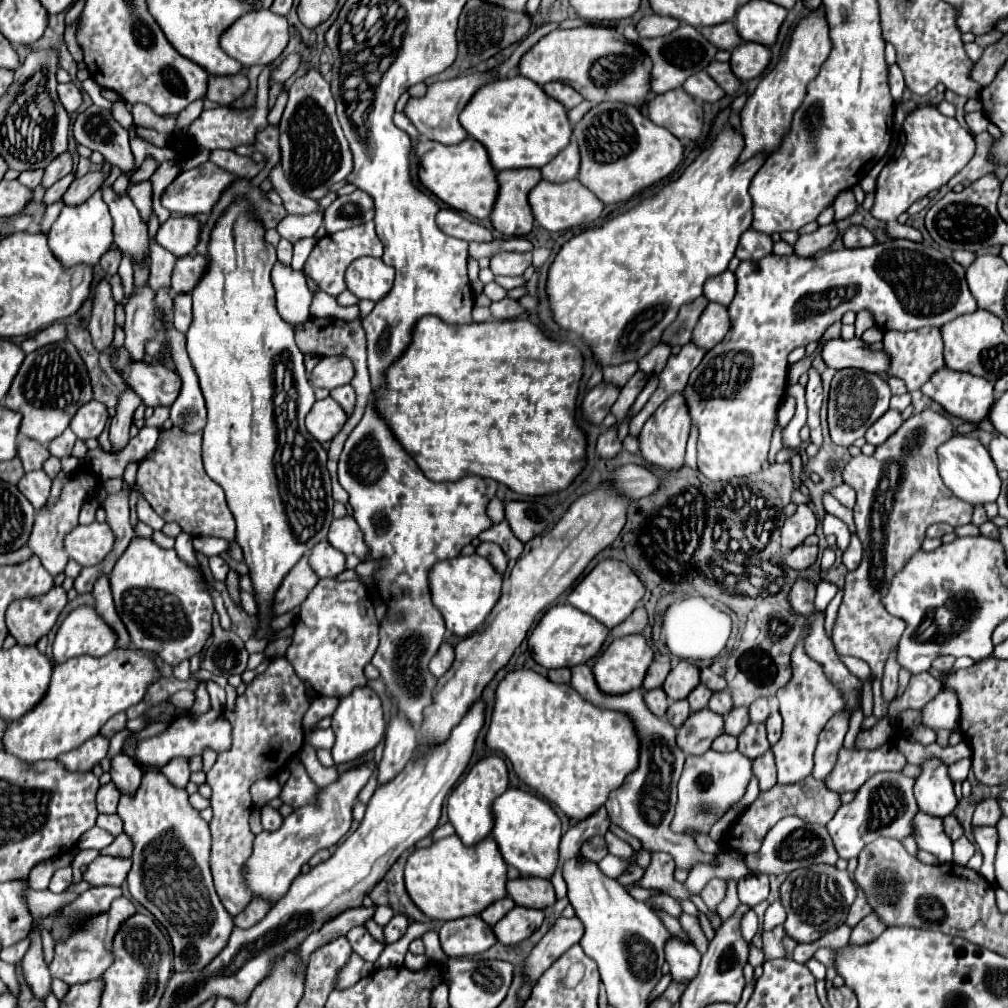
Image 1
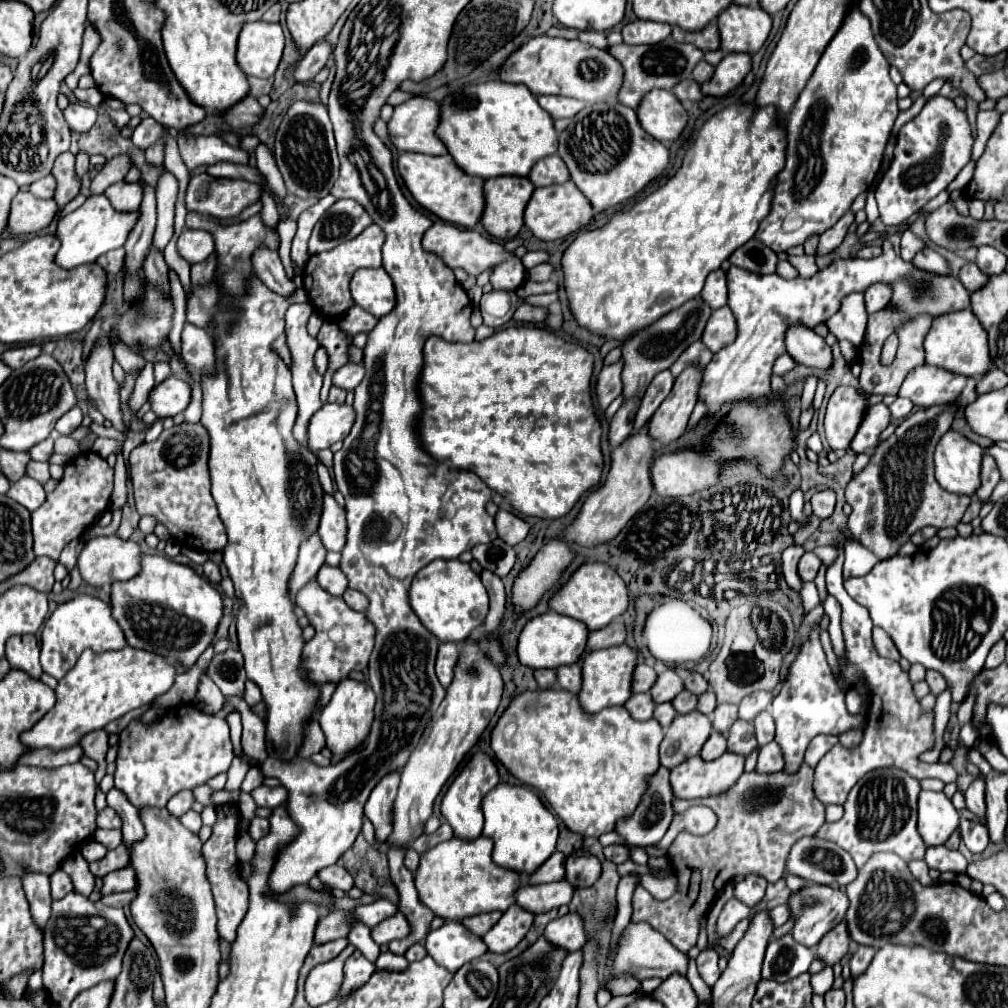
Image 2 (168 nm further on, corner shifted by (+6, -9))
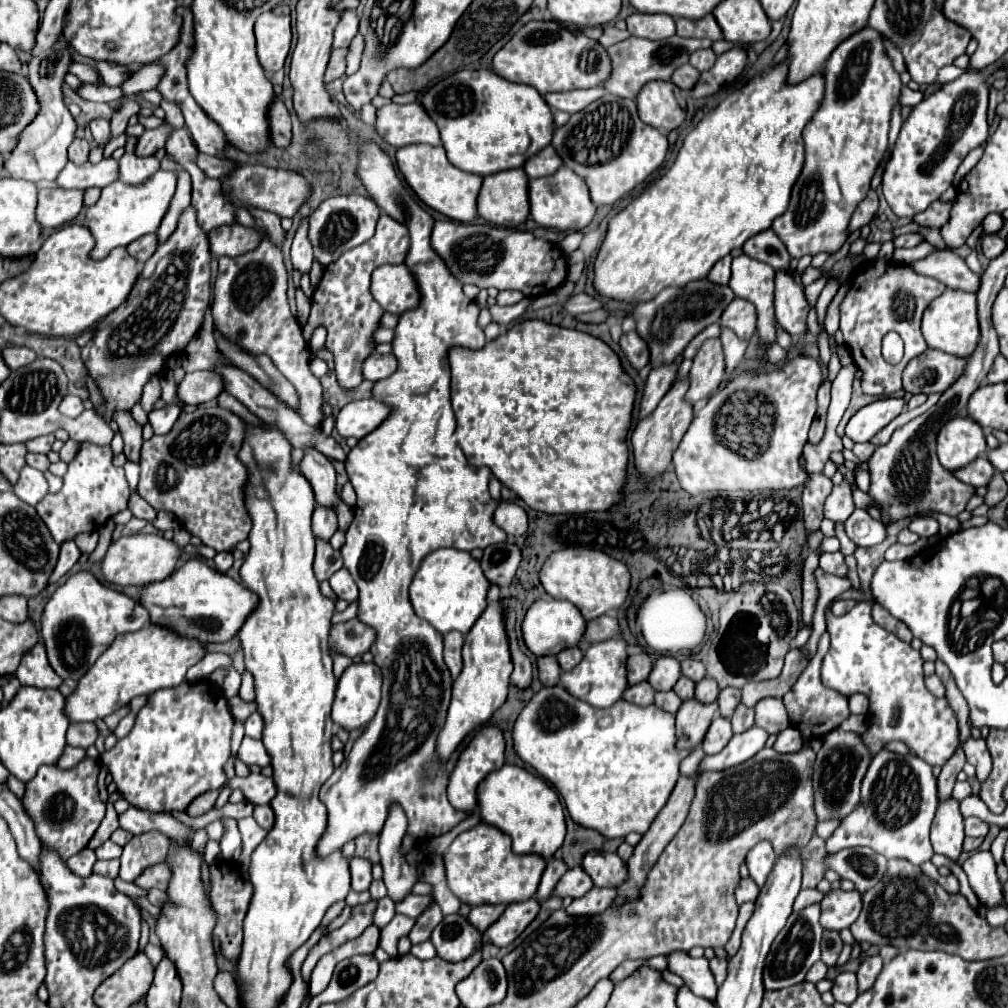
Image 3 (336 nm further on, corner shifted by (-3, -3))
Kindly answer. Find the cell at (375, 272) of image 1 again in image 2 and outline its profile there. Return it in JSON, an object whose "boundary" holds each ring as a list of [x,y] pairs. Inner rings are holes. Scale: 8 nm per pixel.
{"boundary":[[[383,268],[357,270],[351,280],[351,294],[357,306],[381,318],[395,308],[395,288]]]}

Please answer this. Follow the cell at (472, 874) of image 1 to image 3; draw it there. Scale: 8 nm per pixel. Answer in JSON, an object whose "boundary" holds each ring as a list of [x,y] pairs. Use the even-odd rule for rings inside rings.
{"boundary":[[[480,822],[472,830],[462,832],[444,852],[446,882],[450,892],[468,906],[482,904],[512,904],[524,902],[536,894],[546,860],[536,854],[518,856],[510,848],[510,836],[502,830]]]}

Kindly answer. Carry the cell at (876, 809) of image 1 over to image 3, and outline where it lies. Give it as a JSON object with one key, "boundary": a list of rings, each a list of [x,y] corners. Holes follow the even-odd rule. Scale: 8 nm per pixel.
{"boundary":[[[890,750],[878,752],[862,780],[862,798],[856,808],[840,822],[834,834],[826,840],[828,852],[838,852],[850,846],[868,846],[886,858],[906,858],[922,864],[934,856],[930,844],[930,824],[938,804],[938,786],[932,766],[914,754],[896,754]]]}

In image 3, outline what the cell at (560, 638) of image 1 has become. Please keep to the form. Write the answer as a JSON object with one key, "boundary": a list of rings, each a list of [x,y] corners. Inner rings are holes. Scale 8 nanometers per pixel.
{"boundary":[[[536,600],[524,616],[522,622],[522,636],[528,650],[536,656],[556,656],[566,648],[578,646],[586,632],[586,620],[582,618],[580,610],[566,602],[566,600]]]}

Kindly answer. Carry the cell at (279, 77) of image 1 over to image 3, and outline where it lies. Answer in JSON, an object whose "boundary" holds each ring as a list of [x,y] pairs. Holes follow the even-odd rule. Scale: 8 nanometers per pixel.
{"boundary":[[[346,10],[334,30],[334,42],[332,48],[348,48],[348,44],[352,42],[352,38],[358,32],[358,14],[354,10]]]}

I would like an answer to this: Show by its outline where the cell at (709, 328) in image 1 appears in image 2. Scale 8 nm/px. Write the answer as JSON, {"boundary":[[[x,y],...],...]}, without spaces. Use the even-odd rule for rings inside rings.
{"boundary":[[[721,306],[709,318],[709,324],[707,324],[701,340],[715,354],[721,348],[729,346],[733,342],[733,338],[737,338],[735,316],[733,316],[733,312],[727,306]]]}

